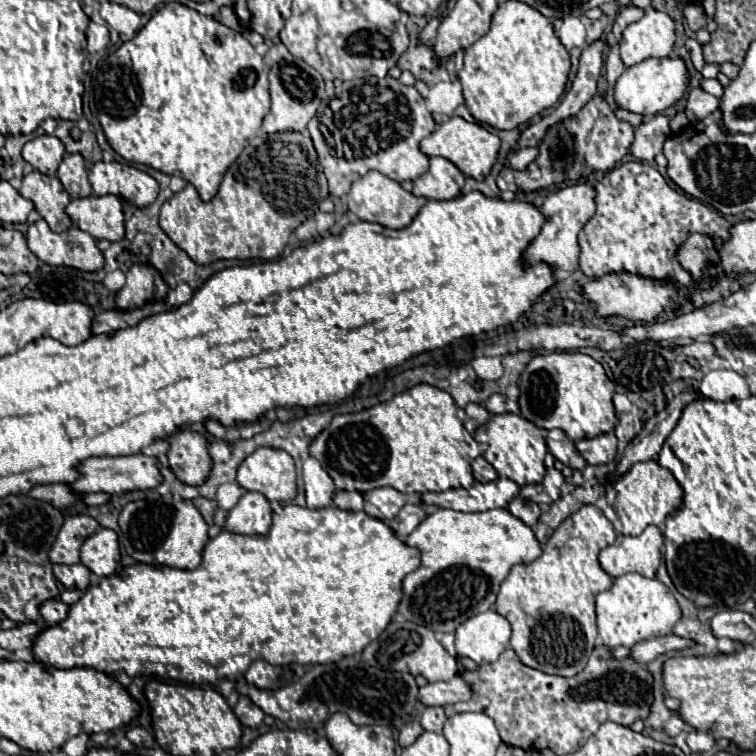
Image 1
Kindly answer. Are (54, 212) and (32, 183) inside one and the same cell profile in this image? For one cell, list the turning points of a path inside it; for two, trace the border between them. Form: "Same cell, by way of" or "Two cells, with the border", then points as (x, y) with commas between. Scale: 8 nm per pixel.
Same cell, by way of (56, 207)

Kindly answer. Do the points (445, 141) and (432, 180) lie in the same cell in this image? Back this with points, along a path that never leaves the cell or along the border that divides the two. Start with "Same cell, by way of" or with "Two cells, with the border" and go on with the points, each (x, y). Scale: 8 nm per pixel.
Two cells, with the border (430, 158), (439, 156), (449, 159), (451, 163), (454, 163), (459, 168), (461, 173), (464, 173), (466, 178)

